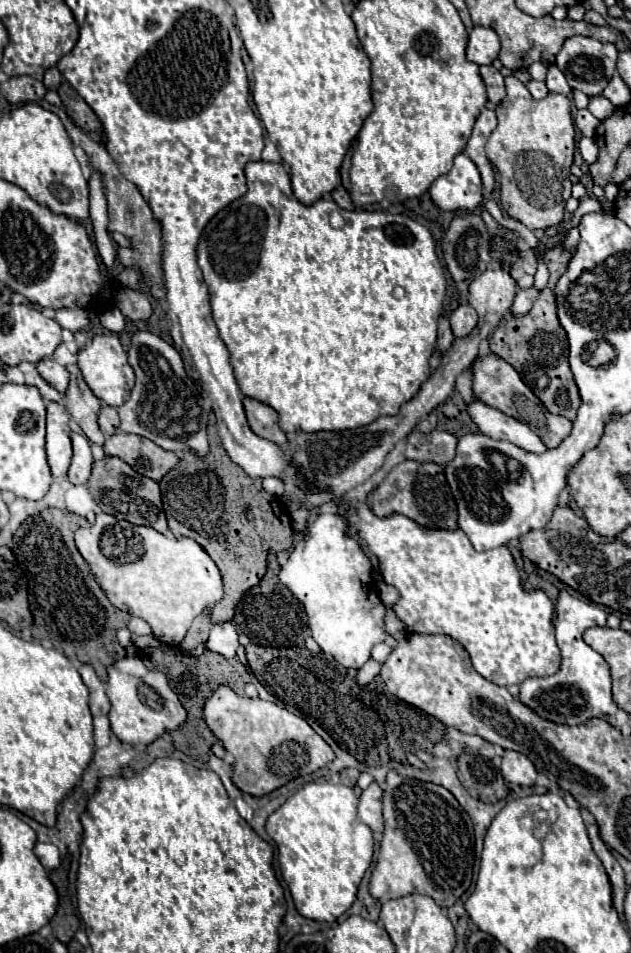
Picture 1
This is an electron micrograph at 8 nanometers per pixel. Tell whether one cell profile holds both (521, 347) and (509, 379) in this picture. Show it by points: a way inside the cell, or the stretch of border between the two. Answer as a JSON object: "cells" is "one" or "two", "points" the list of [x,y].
{"cells":"two","points":[[491,352],[499,355],[499,357],[505,359],[507,363],[510,363],[515,368],[515,371],[521,376],[523,383],[531,389],[541,403]]}

